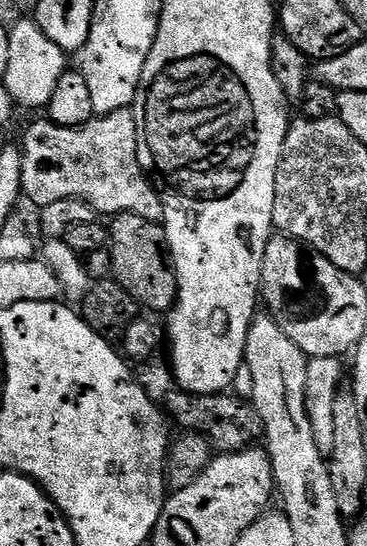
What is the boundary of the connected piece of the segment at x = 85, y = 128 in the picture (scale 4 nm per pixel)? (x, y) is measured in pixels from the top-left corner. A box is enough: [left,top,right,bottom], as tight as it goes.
[20,106,168,223]

